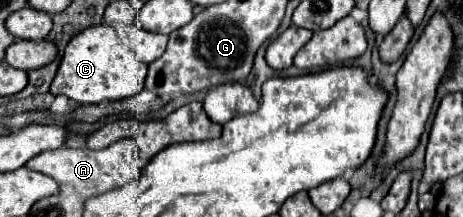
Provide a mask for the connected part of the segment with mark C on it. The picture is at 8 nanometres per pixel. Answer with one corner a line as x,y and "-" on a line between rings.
99,24
99,26
89,26
71,38
71,42
65,48
61,66
51,82
51,94
53,96
65,94
67,98
79,104
123,100
143,90
145,76
147,76
147,66
141,60
137,60
135,52
128,48
121,32
112,26

